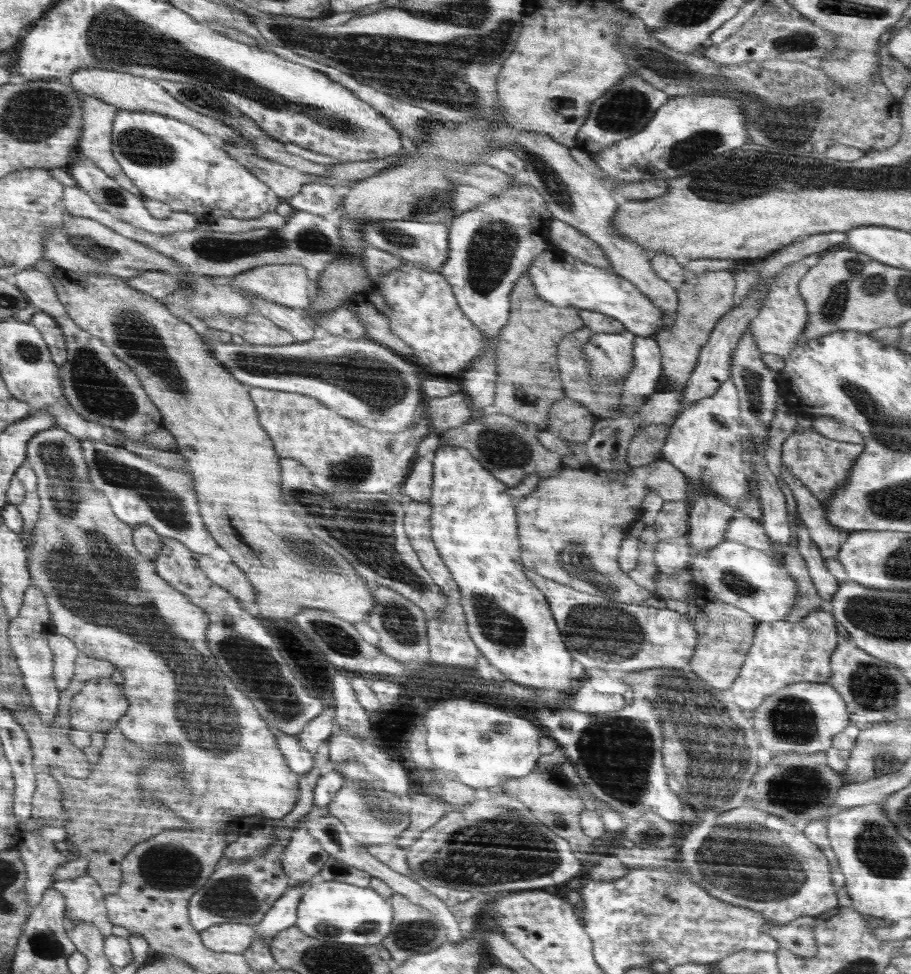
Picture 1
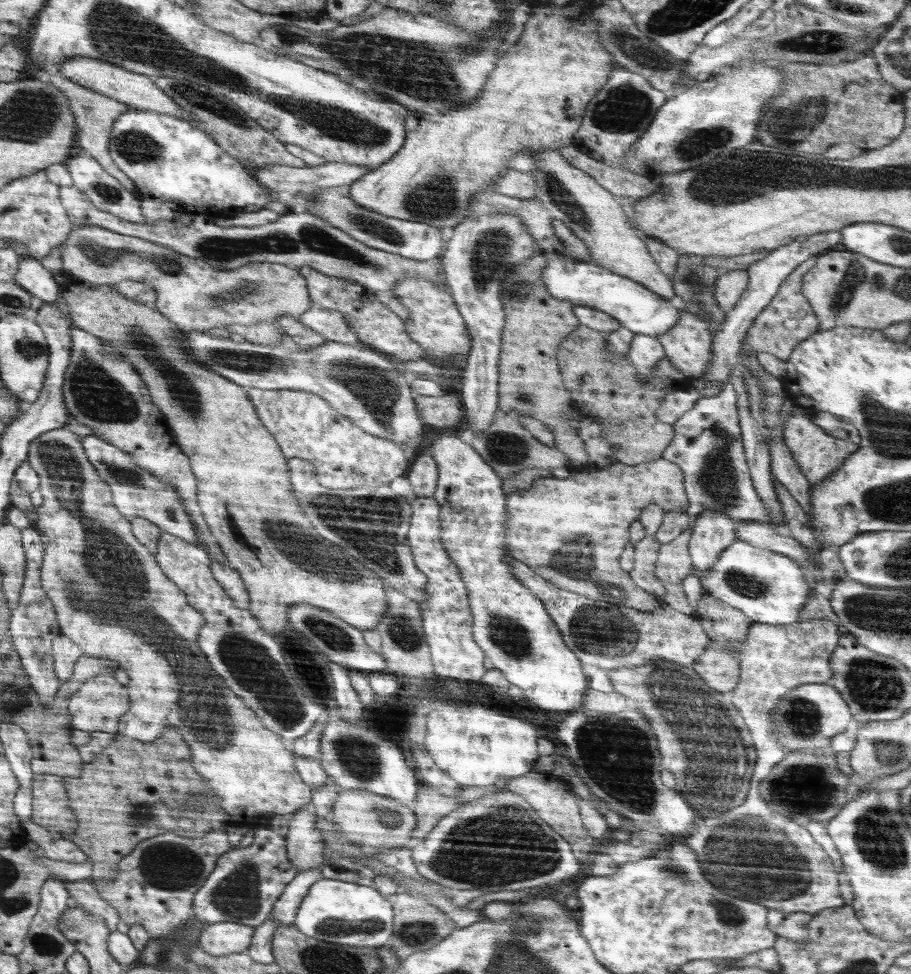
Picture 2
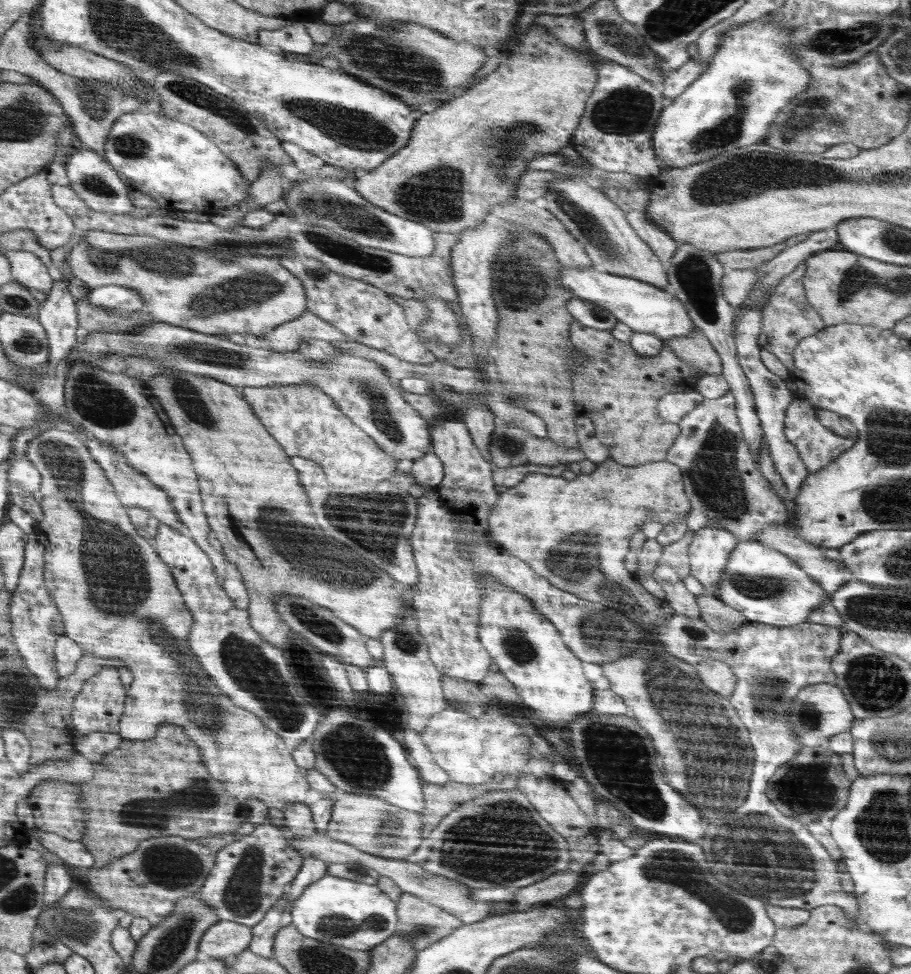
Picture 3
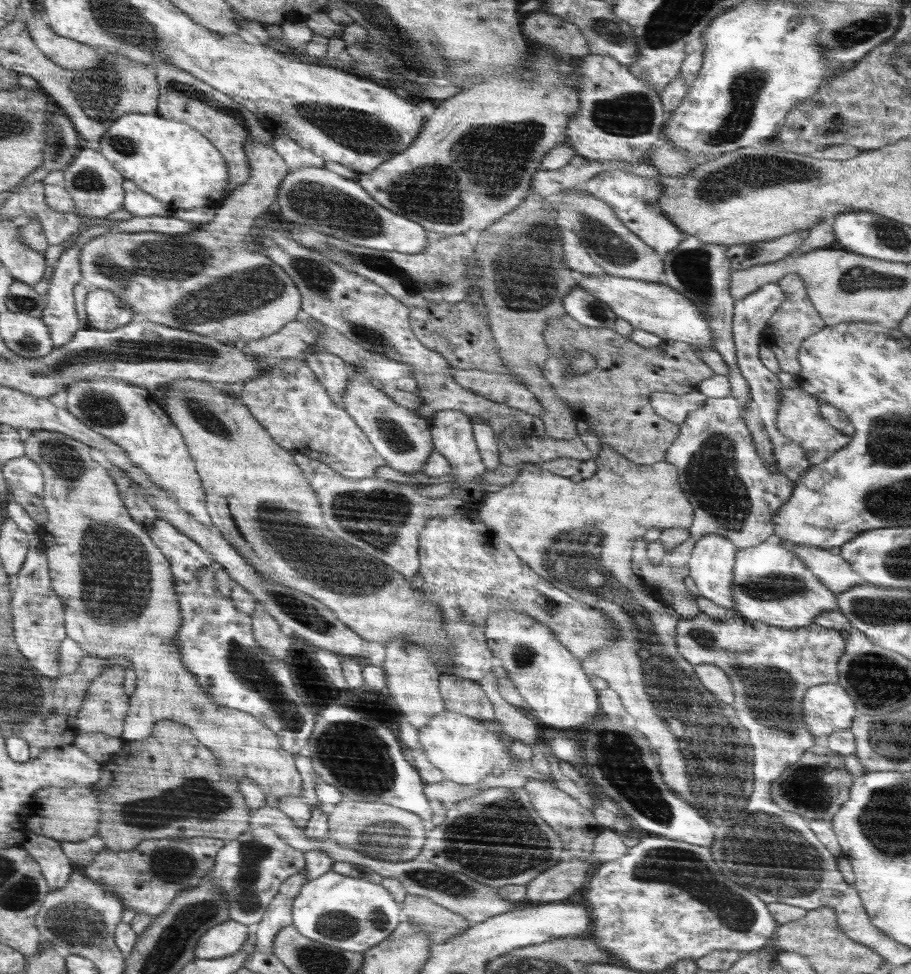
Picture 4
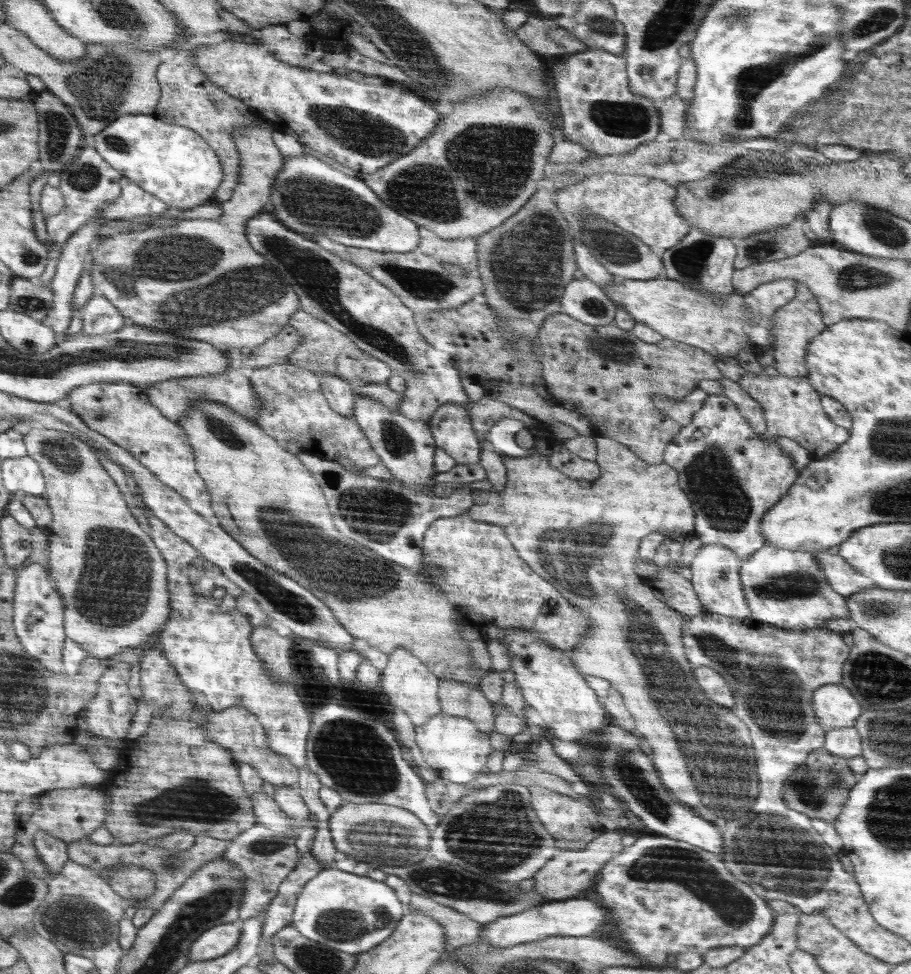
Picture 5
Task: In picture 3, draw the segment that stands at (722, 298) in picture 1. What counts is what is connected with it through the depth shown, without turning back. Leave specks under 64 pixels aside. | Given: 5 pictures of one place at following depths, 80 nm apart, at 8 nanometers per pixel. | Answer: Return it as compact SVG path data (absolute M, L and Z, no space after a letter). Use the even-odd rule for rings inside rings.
M756 269L727 270L722 280L720 280L720 288L722 288L724 300L736 310L746 302L748 295L752 293L756 280ZM699 330L687 336L676 336L665 340L678 360L684 360L690 368L702 371L704 375L720 375L723 371L720 356L712 343Z

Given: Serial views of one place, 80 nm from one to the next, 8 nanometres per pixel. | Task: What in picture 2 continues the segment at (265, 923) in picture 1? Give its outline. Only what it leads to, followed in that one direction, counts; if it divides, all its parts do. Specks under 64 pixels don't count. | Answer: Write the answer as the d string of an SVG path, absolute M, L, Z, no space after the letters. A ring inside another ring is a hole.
M306 869L297 872L285 886L270 914L279 927L293 924L302 899L307 895L308 889L321 877L320 869Z

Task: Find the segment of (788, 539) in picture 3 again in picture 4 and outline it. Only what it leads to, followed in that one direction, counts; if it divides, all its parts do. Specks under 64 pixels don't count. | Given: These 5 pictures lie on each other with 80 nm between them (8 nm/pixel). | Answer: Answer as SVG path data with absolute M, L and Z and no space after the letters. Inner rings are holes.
M775 537L769 540L776 540L776 543L790 549L835 594L866 582L840 555L831 554L828 549L794 544Z

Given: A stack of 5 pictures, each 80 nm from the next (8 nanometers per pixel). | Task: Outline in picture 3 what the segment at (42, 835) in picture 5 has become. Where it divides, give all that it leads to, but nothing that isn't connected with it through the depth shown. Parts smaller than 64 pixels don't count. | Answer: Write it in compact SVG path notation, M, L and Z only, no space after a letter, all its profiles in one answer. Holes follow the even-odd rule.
M30 839L28 847L39 850L50 861L50 868L46 874L46 895L42 910L45 911L59 903L59 900L63 899L63 896L71 890L77 880L71 875L65 862L60 857L52 856L50 852L46 852L38 840Z

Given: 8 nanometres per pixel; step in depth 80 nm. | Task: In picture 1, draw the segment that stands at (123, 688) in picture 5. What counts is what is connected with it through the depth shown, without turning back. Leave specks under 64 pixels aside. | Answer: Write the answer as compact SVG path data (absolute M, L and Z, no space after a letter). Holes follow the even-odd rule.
M111 678L92 679L74 696L70 724L73 729L106 733L128 710L128 700Z

